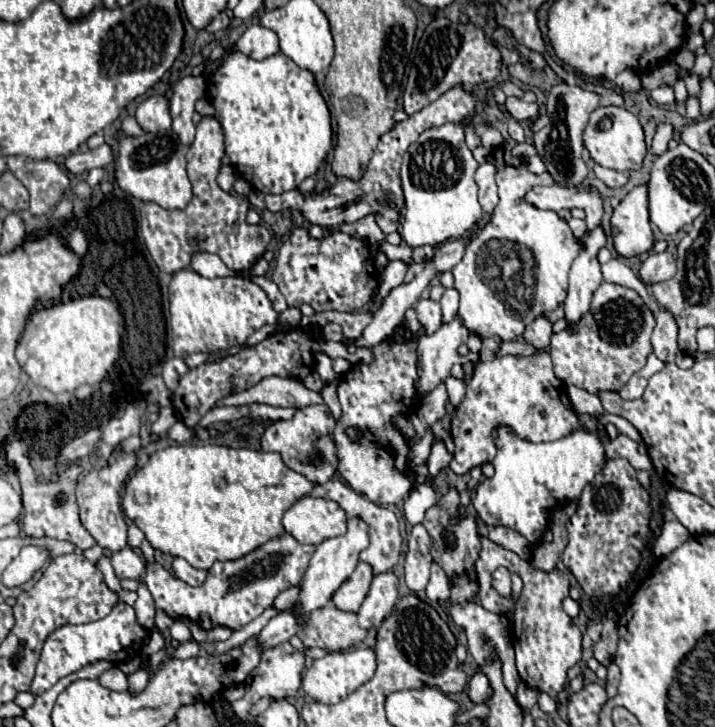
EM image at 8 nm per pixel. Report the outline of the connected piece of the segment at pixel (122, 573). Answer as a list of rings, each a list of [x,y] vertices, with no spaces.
[[[123,548],[119,552],[111,554],[111,564],[117,574],[117,578],[141,578],[145,572],[145,560],[131,548]]]

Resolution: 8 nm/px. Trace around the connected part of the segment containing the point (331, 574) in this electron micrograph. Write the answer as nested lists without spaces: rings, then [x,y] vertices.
[[[353,516],[347,520],[347,532],[335,538],[327,538],[323,540],[319,546],[315,546],[315,554],[309,562],[309,568],[305,572],[303,584],[301,584],[301,594],[297,604],[303,606],[303,614],[307,616],[311,610],[325,606],[333,592],[349,578],[349,574],[355,570],[357,562],[359,562],[359,554],[363,548],[367,548],[369,544],[369,532],[367,532],[367,524],[363,520],[359,520],[359,516]]]

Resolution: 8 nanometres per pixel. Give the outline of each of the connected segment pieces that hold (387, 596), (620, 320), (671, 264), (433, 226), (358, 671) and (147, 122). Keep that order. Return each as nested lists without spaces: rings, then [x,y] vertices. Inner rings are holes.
[[[393,572],[375,576],[371,582],[371,590],[357,612],[359,626],[365,630],[379,628],[381,622],[391,614],[395,602],[397,602],[397,576]]]
[[[603,282],[593,294],[591,310],[585,314],[573,332],[559,332],[551,338],[551,360],[555,376],[571,386],[583,388],[591,394],[613,390],[619,392],[627,380],[645,366],[651,348],[651,332],[655,318],[635,290]]]
[[[651,252],[649,258],[643,260],[641,264],[641,280],[647,284],[663,282],[669,280],[671,276],[675,276],[675,258],[669,252],[661,252],[661,254]]]
[[[463,120],[463,124],[443,124],[443,126],[439,126],[439,128],[429,128],[429,130],[425,130],[425,132],[409,146],[409,150],[407,150],[407,154],[405,154],[405,160],[403,160],[403,166],[401,166],[401,186],[403,186],[403,192],[405,192],[405,218],[403,218],[403,224],[401,224],[401,238],[403,238],[411,248],[425,246],[425,244],[435,246],[435,244],[441,244],[441,242],[447,242],[447,240],[461,238],[461,236],[465,236],[465,234],[479,222],[479,218],[483,216],[481,204],[477,202],[477,184],[475,184],[475,180],[473,180],[473,174],[475,174],[475,170],[477,170],[479,164],[477,164],[477,160],[473,158],[471,150],[469,150],[467,144],[465,144],[465,126],[467,126],[467,120]],[[447,162],[453,162],[453,170],[451,170],[451,172],[445,170],[445,164],[447,164]]]
[[[353,648],[345,652],[331,652],[313,662],[311,668],[303,672],[303,692],[317,702],[337,704],[345,700],[351,692],[371,680],[375,674],[375,652],[371,648]]]
[[[151,96],[137,106],[137,124],[145,132],[161,132],[171,128],[171,114],[165,96]]]

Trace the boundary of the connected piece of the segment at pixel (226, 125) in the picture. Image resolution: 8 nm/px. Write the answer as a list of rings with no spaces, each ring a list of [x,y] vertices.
[[[231,52],[227,54],[227,58],[223,60],[223,64],[217,68],[215,74],[211,74],[209,78],[209,84],[207,84],[207,100],[213,104],[215,108],[215,118],[221,122],[221,128],[223,128],[223,134],[225,134],[225,152],[227,156],[231,158],[231,164],[237,168],[237,172],[241,174],[243,180],[247,180],[255,190],[263,192],[263,194],[283,194],[287,190],[295,190],[307,176],[315,174],[319,164],[325,160],[327,152],[331,150],[331,138],[333,138],[333,132],[331,132],[331,116],[329,116],[329,108],[323,100],[323,96],[319,94],[319,88],[315,84],[315,78],[309,70],[303,70],[299,68],[291,58],[287,58],[285,54],[273,54],[265,60],[251,60],[247,58],[245,54],[241,52]]]

